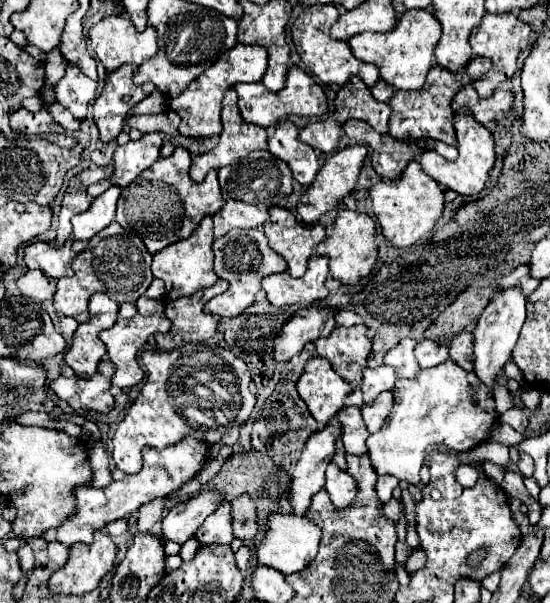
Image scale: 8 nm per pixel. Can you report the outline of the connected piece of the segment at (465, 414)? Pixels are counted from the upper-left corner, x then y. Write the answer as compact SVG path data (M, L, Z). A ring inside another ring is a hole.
M446 360L446 362L442 362L434 368L420 370L410 380L398 380L392 392L394 392L394 398L396 398L392 414L388 416L382 430L376 432L376 434L370 434L370 438L366 442L368 450L370 450L372 466L374 466L378 476L390 474L390 476L396 476L398 480L418 484L426 446L446 444L446 446L450 446L458 452L466 452L472 446L476 446L478 442L484 442L488 438L490 430L492 430L494 416L498 420L498 414L494 410L494 400L492 400L492 396L488 396L486 386L478 380L478 376L474 372L468 372L468 370L460 368L454 360Z

